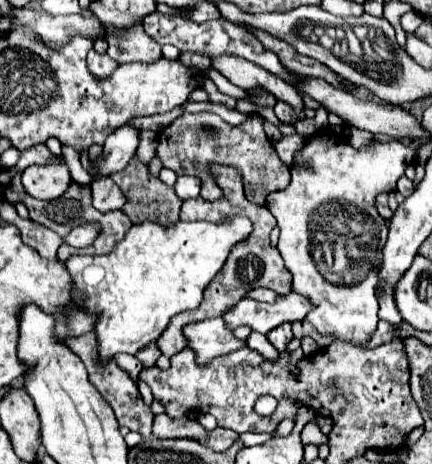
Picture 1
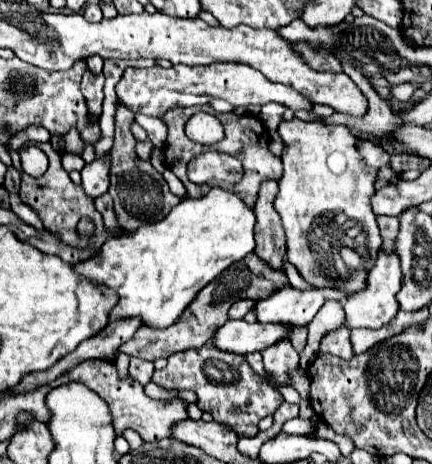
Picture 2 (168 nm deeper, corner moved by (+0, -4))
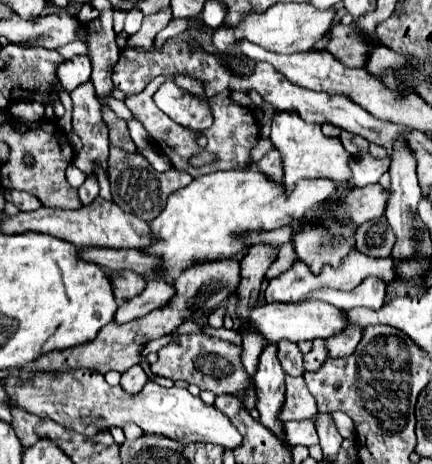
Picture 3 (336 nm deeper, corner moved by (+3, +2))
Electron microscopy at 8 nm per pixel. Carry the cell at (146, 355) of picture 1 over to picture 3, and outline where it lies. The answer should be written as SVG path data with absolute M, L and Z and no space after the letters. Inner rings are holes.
M134 365L130 367L126 373L122 373L122 379L120 379L120 387L126 391L126 393L140 393L140 389L146 385L146 373L142 371L140 365Z

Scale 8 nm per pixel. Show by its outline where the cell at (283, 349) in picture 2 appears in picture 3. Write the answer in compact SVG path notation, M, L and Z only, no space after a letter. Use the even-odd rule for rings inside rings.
M268 345L260 355L258 371L254 377L256 387L256 409L260 413L260 423L266 429L272 429L280 437L284 421L280 421L280 409L284 405L284 377L282 365L276 357L276 347Z

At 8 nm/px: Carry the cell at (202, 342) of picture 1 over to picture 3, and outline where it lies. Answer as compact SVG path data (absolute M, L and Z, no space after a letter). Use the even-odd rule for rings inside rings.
M298 301L298 303L266 303L252 311L252 321L258 327L258 331L268 339L268 343L278 343L280 339L288 341L314 341L314 339L328 339L340 329L348 327L348 317L344 317L344 311L338 307L332 307L330 303L322 301Z

